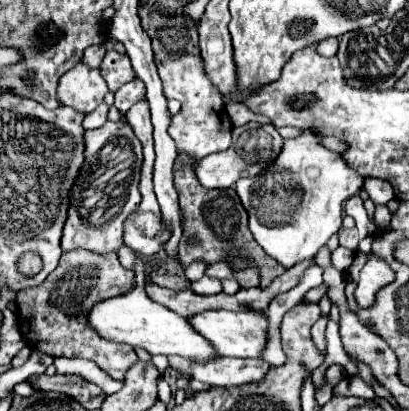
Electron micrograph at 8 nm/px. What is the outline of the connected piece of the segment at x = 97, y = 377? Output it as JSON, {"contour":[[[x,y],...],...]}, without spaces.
{"contour":[[[55,359],[53,365],[55,365],[57,373],[85,377],[87,381],[99,385],[107,395],[115,393],[123,387],[123,381],[109,377],[107,373],[103,373],[103,369],[99,369],[93,361],[87,361],[87,359]]]}

